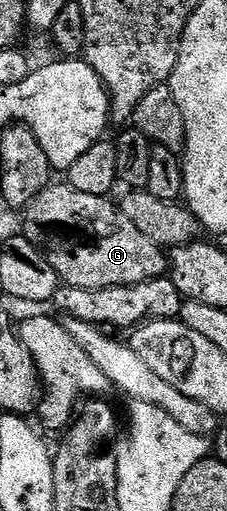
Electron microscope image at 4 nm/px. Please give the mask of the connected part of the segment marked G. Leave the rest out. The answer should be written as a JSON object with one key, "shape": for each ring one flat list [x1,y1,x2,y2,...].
{"shape":[[52,183,35,196,22,214,22,236,40,247,46,246,47,233,51,236,59,252,62,280,68,286,125,287,168,276,169,257,163,246,141,235,133,222,125,219,122,208,113,202,97,195,84,195,66,183]]}

